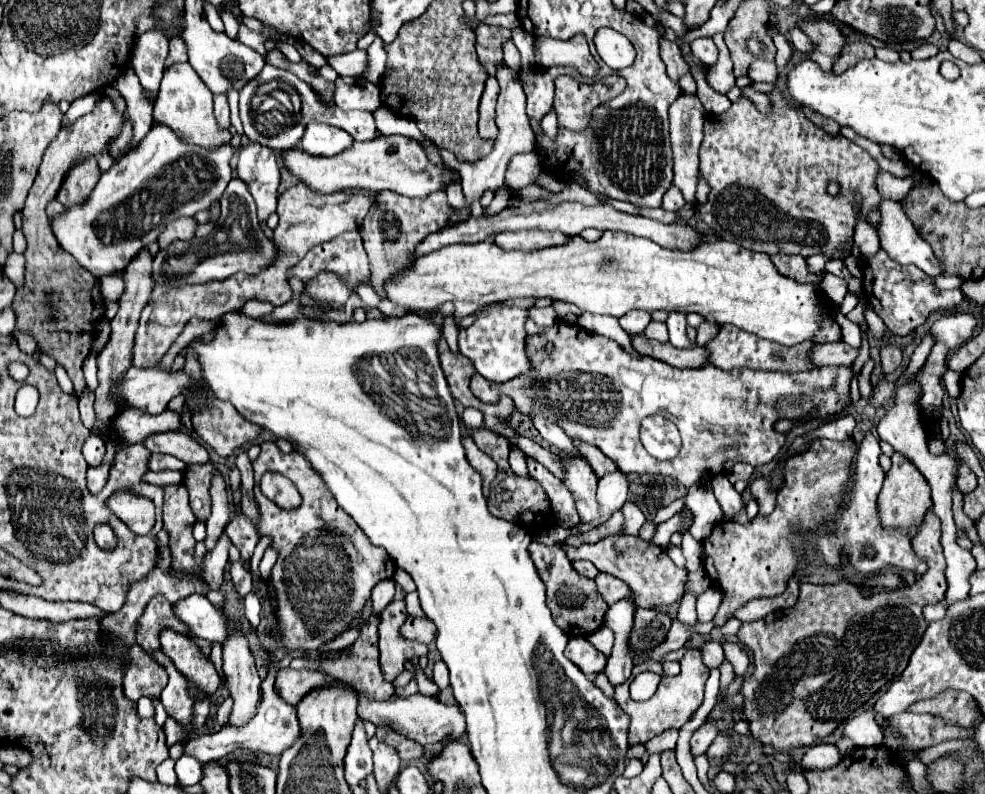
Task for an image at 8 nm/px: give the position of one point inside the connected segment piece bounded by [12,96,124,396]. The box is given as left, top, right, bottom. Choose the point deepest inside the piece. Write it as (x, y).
(60, 305)

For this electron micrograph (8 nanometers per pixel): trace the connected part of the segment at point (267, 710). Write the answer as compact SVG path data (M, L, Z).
M301 649L288 653L281 661L275 663L268 671L265 679L261 684L262 689L262 704L258 708L258 714L240 728L222 728L216 734L204 734L198 738L192 738L186 742L184 746L184 754L196 756L200 762L210 762L210 760L220 760L222 756L234 752L234 750L256 750L256 752L264 752L264 754L272 754L272 756L280 756L284 752L284 748L290 748L292 742L296 742L296 736L300 736L298 732L297 712L294 706L286 704L276 692L274 692L274 683L277 673L285 668L288 668L290 662L296 658L303 658L306 651Z

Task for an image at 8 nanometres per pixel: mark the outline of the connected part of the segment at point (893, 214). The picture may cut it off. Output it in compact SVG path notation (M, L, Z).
M884 200L880 206L882 224L878 230L880 246L898 264L914 264L928 276L942 276L942 264L934 256L930 244L916 232L914 224L904 216L900 202Z

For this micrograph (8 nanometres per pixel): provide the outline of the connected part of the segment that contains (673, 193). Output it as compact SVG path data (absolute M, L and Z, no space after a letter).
M672 186L666 194L664 194L664 202L662 202L662 208L664 210L680 210L684 206L684 198L682 198L682 192L676 188L676 186Z

